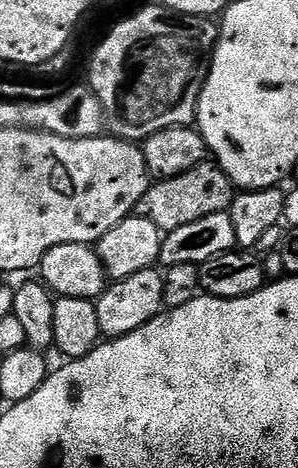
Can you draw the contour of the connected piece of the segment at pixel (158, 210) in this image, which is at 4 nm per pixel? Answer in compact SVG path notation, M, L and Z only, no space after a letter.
M206 162L170 180L157 180L143 194L139 212L155 222L157 229L164 234L179 230L179 226L188 226L190 222L199 222L199 218L228 212L234 195L235 189L227 174L216 163Z

